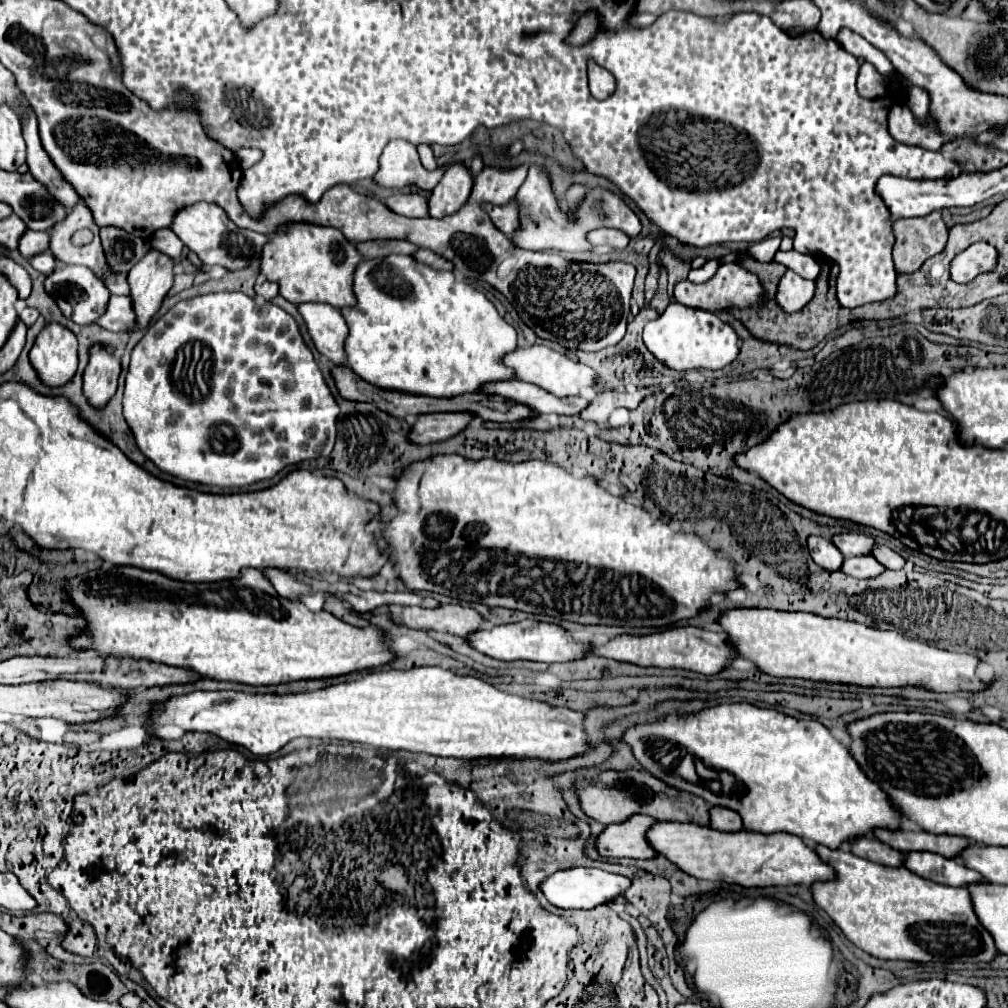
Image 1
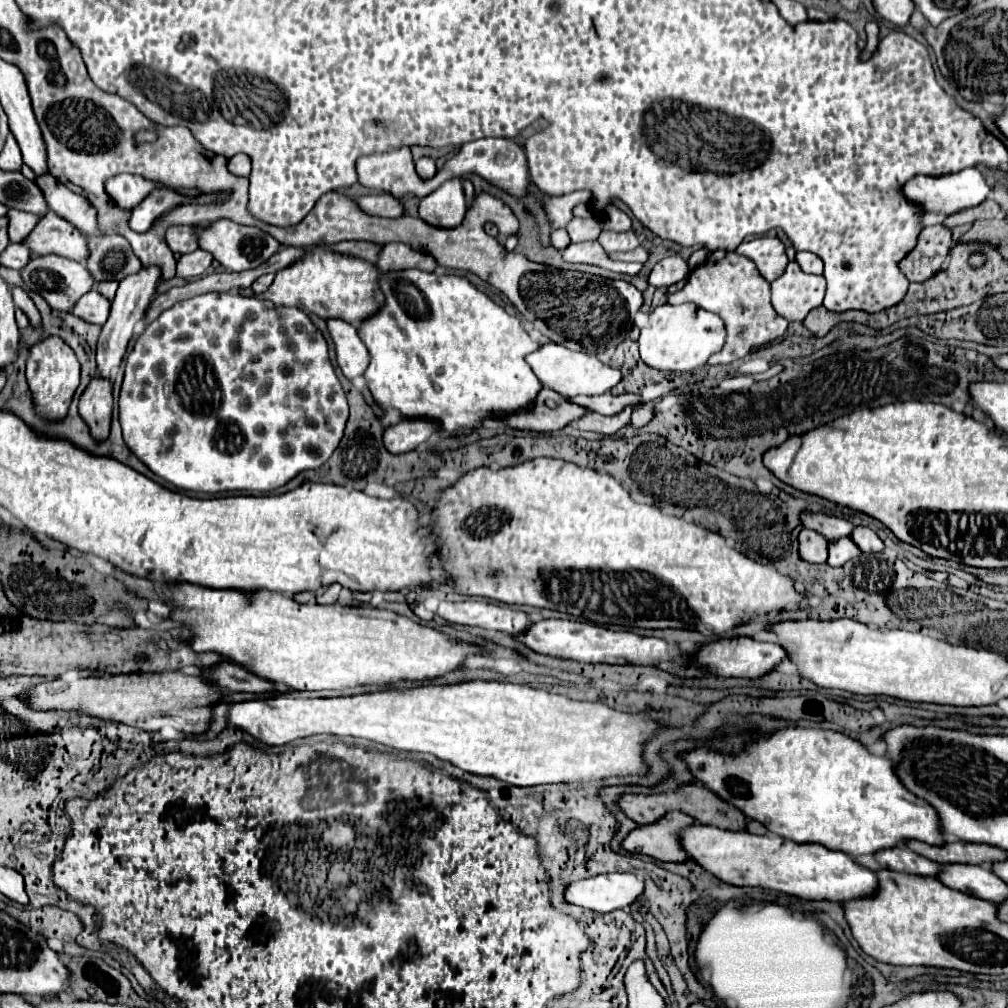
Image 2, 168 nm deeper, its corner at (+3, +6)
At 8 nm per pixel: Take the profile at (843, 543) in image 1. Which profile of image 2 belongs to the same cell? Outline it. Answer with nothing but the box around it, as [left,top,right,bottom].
[801,513,855,543]

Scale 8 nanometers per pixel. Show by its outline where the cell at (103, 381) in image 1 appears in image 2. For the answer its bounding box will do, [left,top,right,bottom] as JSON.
[79,377,113,439]

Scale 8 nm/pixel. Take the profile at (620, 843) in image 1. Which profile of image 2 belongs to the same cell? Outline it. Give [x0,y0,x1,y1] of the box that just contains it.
[621,811,695,861]

